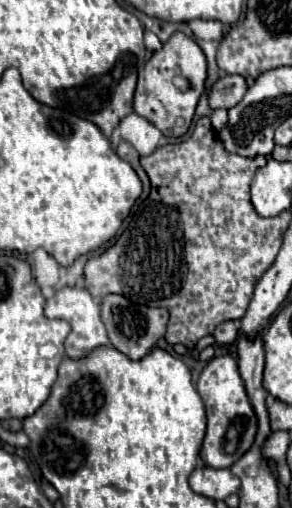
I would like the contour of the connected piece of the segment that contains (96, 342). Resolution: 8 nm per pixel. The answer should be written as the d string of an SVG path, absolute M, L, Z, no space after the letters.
M63 287L55 293L55 297L45 301L45 315L49 319L63 319L71 325L71 333L65 339L65 355L67 357L83 357L87 355L91 349L99 347L99 345L109 345L107 339L107 331L105 325L101 323L99 317L99 303L91 297L91 293L87 293L87 289L77 289L77 287Z

